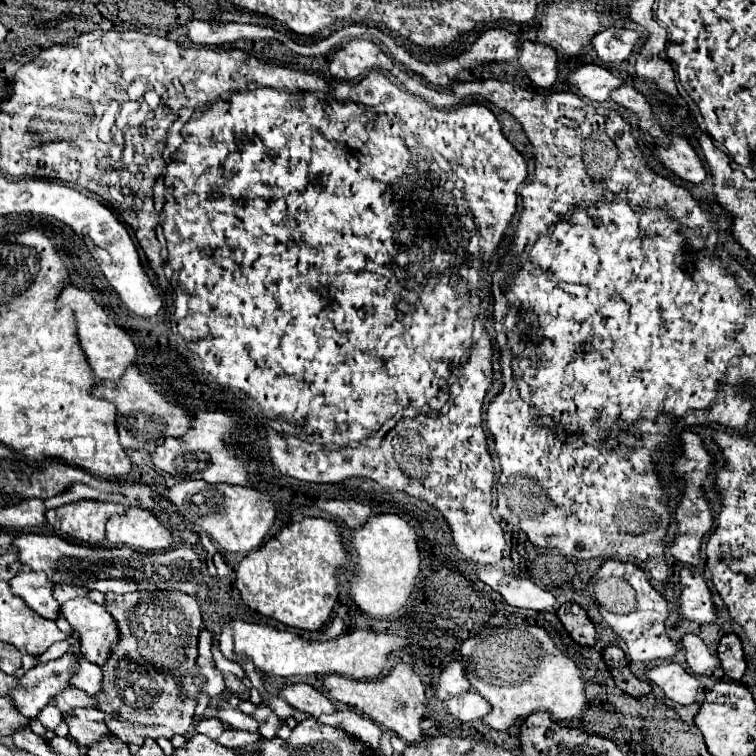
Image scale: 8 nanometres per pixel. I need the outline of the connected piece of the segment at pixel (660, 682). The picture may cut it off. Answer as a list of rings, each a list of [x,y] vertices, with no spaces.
[[[658,664],[642,674],[642,678],[650,684],[662,688],[664,696],[674,700],[676,704],[692,704],[698,694],[698,678],[690,676],[680,664]]]

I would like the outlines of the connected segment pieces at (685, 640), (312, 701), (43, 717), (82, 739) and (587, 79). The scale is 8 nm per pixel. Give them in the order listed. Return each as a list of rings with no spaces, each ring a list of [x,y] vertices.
[[[686,634],[686,636],[682,636],[680,642],[682,642],[684,654],[686,654],[686,664],[690,666],[690,670],[694,674],[708,674],[708,672],[714,672],[716,668],[720,668],[716,654],[712,654],[698,636]]]
[[[290,684],[282,690],[282,698],[294,708],[310,716],[320,714],[334,714],[336,706],[332,700],[328,700],[326,694],[314,690],[308,684]]]
[[[50,706],[48,710],[42,710],[40,714],[38,714],[38,720],[42,722],[42,726],[46,728],[46,730],[56,730],[58,728],[58,724],[62,722],[62,718],[60,718],[60,710],[56,710],[54,706]]]
[[[76,708],[62,716],[68,724],[68,738],[78,746],[92,746],[110,734],[110,730],[104,726],[104,714],[100,714],[96,708]]]
[[[586,64],[566,76],[566,82],[576,86],[576,90],[594,100],[594,102],[604,102],[610,98],[610,92],[622,86],[622,78],[614,76],[610,70],[596,66],[596,64]]]

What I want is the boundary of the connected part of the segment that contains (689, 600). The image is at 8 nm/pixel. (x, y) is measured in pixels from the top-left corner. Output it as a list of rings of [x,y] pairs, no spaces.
[[[682,568],[680,570],[680,584],[682,584],[682,594],[680,594],[680,608],[678,614],[682,620],[692,620],[696,624],[712,624],[716,620],[716,608],[710,600],[710,590],[706,586],[706,580],[700,572],[692,572],[692,568]]]

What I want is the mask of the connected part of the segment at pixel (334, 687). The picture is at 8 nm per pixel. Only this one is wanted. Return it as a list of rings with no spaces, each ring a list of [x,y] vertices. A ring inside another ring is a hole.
[[[396,664],[386,676],[374,678],[374,680],[354,680],[344,676],[326,676],[322,680],[322,686],[332,696],[332,700],[342,702],[358,712],[362,712],[366,718],[374,720],[376,724],[392,730],[396,736],[400,736],[404,742],[420,742],[424,738],[420,730],[420,722],[426,714],[426,688],[422,680],[406,666]]]

